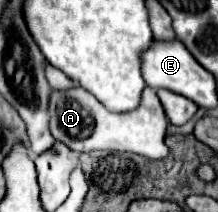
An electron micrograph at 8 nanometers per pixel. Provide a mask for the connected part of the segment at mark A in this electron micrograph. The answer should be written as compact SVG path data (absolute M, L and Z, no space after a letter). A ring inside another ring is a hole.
M74 87L68 91L54 91L50 105L50 131L56 141L62 141L70 149L78 153L90 151L128 151L142 155L152 161L162 161L168 157L166 145L166 129L168 119L162 109L156 91L146 87L142 93L142 103L138 109L128 113L112 113L86 89Z

